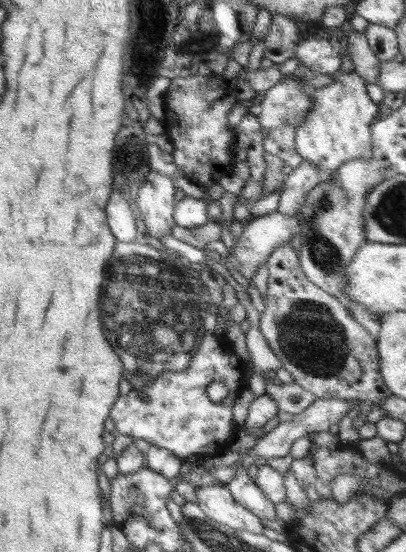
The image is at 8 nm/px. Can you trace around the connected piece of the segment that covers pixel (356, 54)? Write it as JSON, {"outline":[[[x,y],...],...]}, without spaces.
{"outline":[[[349,28],[350,35],[350,57],[354,63],[355,72],[365,81],[378,84],[380,73],[380,60],[368,45],[366,34]]]}

